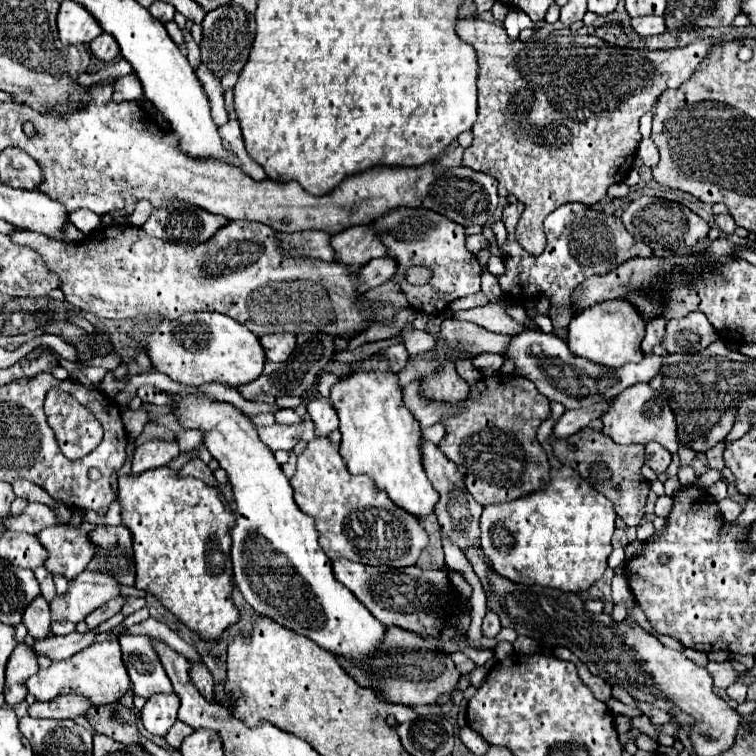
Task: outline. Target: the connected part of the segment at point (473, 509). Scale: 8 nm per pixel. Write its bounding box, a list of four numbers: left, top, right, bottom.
[422,441,482,551]

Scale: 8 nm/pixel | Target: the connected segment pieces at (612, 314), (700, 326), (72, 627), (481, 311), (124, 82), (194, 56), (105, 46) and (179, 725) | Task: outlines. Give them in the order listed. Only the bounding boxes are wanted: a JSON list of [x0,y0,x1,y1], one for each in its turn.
[[568,299,646,369],[662,311,718,353],[51,621,76,635],[454,303,524,335],[114,73,142,101],[182,28,200,69],[88,33,120,61],[164,721,192,749]]

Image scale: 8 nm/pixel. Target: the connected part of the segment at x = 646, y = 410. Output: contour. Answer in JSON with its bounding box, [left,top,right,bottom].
[602,383,678,453]

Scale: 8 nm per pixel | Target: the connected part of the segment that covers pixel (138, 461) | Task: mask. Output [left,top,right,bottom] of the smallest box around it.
[132,441,178,473]

